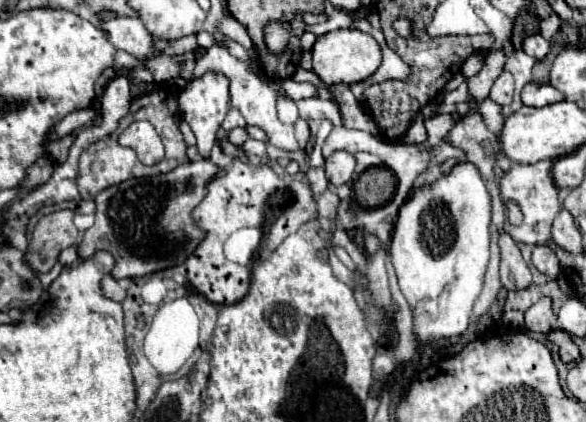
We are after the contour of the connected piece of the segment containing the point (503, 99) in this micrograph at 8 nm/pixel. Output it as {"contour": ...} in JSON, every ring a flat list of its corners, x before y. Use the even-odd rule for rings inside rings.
{"contour":[[503,71,497,81,491,87,489,99,495,101,497,105,509,105,513,101,513,75,509,75,507,71]]}

